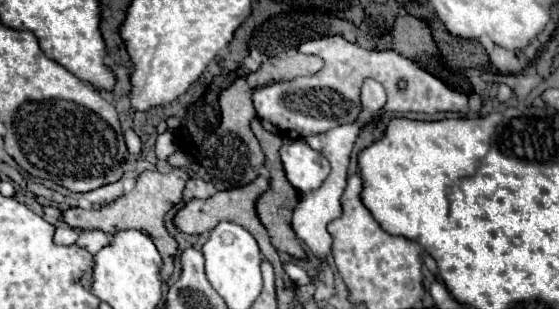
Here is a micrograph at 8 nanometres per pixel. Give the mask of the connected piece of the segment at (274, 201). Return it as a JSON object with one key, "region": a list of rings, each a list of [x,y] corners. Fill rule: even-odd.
{"region":[[[258,118],[252,120],[252,132],[254,132],[254,136],[258,138],[258,142],[260,142],[262,150],[264,150],[264,156],[266,156],[264,162],[266,162],[266,168],[270,170],[270,188],[264,194],[260,194],[260,198],[256,200],[256,214],[258,214],[260,222],[264,224],[264,228],[268,230],[270,242],[272,242],[272,246],[276,250],[288,252],[290,256],[304,260],[306,254],[304,254],[304,250],[300,246],[300,240],[296,238],[296,234],[294,234],[294,230],[290,226],[290,220],[292,220],[290,214],[292,214],[294,206],[298,204],[298,190],[294,186],[290,186],[290,182],[286,182],[286,176],[284,176],[284,170],[282,170],[282,162],[278,158],[278,148],[284,144],[284,138],[278,138],[276,134],[270,134],[268,130],[264,130],[262,124],[258,122]]]}

